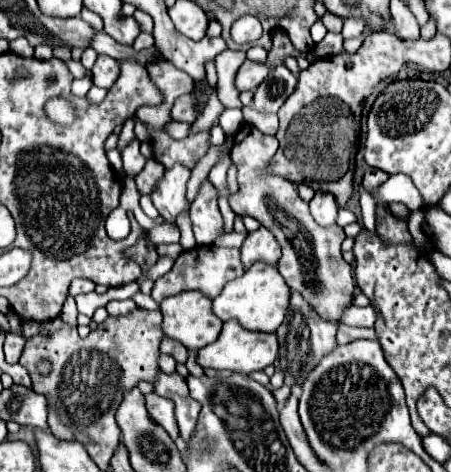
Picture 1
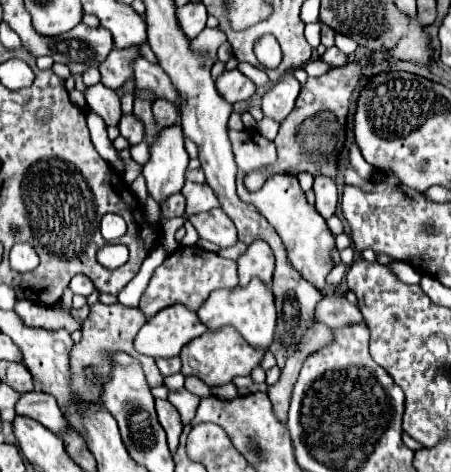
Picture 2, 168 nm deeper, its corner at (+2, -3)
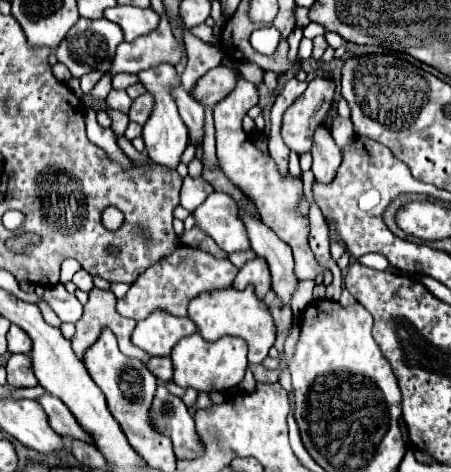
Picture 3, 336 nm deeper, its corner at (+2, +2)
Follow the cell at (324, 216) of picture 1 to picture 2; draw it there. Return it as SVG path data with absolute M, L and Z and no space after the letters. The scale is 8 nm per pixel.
M316 176L314 192L316 192L316 210L320 212L322 218L330 218L336 212L336 204L338 204L336 182L328 176Z

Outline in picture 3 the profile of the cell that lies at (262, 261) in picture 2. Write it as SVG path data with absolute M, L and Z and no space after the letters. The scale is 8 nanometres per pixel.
M254 257L244 263L244 267L238 271L234 279L234 289L244 289L246 285L256 287L256 295L262 299L266 291L270 289L270 271L268 263L262 257Z

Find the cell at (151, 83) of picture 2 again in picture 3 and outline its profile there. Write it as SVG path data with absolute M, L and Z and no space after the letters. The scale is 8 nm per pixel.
M174 87L172 89L172 97L178 105L178 111L180 111L180 117L184 119L188 131L190 131L190 139L194 143L200 143L202 141L202 125L204 125L204 107L188 93L184 91L182 87Z

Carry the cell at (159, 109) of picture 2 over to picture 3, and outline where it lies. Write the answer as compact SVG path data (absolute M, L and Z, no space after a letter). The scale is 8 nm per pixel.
M144 93L138 99L134 99L128 117L130 117L130 121L136 121L138 125L144 125L148 121L152 109L154 109L154 95Z

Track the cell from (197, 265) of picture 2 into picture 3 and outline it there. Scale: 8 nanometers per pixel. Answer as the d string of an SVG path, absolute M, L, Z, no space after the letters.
M180 245L176 253L164 257L156 265L148 267L136 283L130 287L124 299L118 301L118 313L130 319L146 319L152 311L164 309L172 315L186 315L188 313L188 303L200 295L202 291L210 289L226 289L232 285L238 269L228 261L228 259L216 259L206 251L192 249L186 245Z

